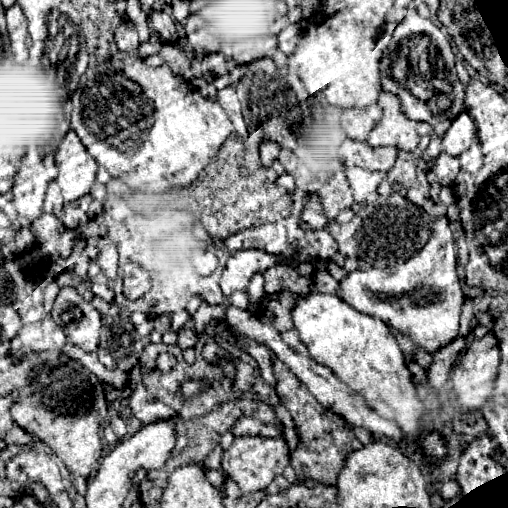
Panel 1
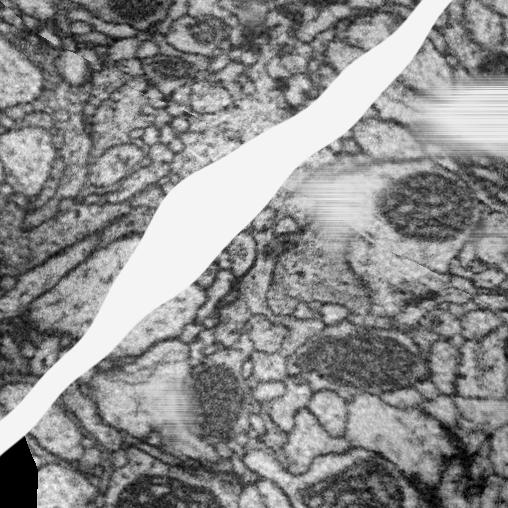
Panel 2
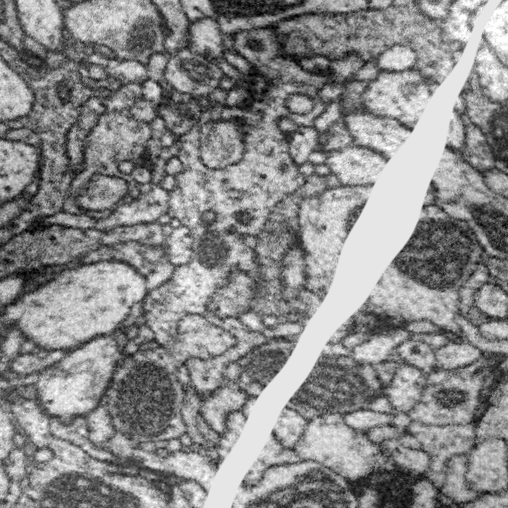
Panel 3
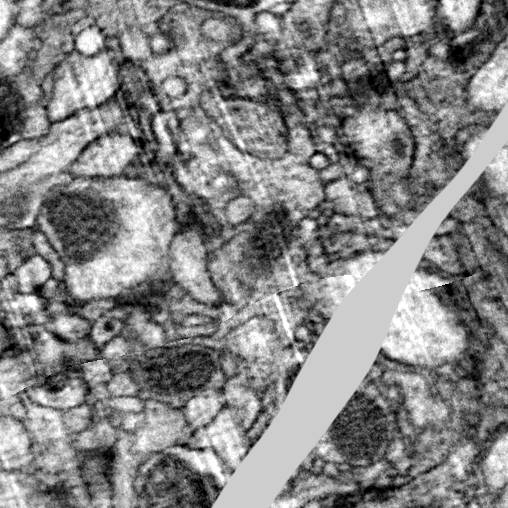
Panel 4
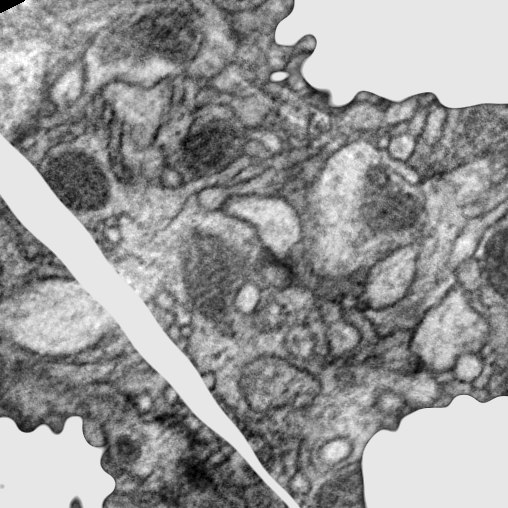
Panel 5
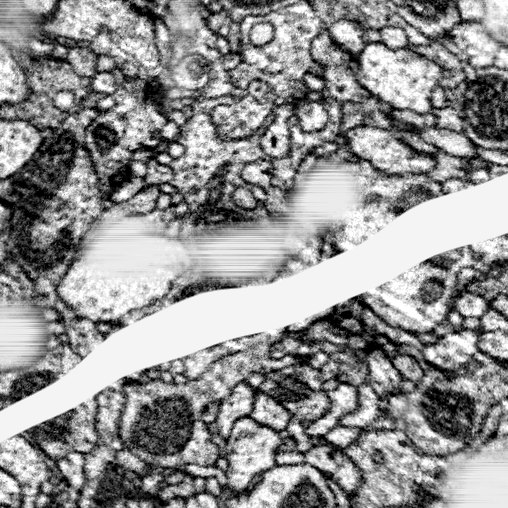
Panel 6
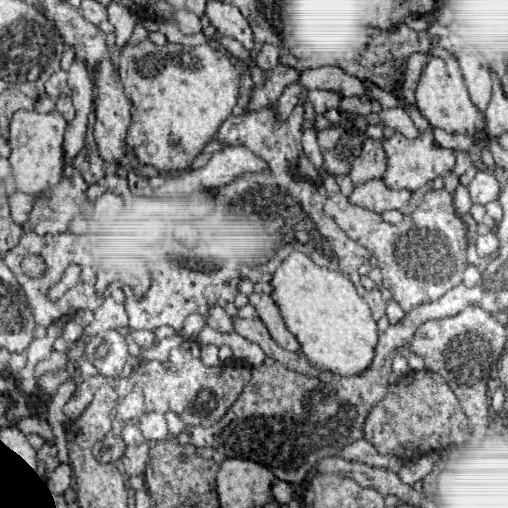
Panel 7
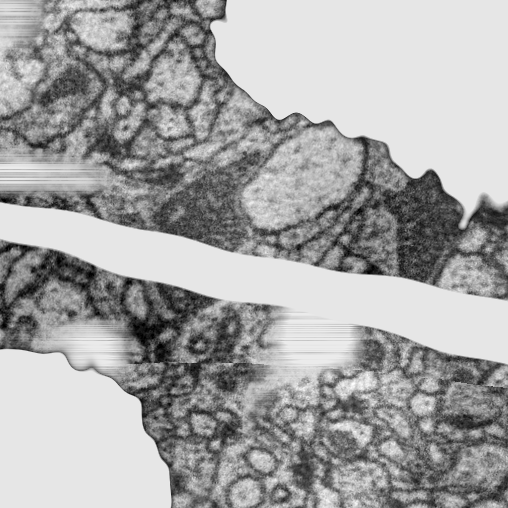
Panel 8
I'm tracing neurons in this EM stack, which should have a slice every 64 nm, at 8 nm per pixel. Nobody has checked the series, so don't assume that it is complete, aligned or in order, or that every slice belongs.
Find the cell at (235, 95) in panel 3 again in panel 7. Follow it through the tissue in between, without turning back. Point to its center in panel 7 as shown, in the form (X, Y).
(0, 309)

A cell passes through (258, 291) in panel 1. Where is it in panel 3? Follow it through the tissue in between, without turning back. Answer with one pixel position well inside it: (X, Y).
(28, 254)

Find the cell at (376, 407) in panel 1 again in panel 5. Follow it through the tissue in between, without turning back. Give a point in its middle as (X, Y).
(62, 316)

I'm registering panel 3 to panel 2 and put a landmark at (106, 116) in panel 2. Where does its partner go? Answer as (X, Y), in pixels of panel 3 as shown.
(95, 143)

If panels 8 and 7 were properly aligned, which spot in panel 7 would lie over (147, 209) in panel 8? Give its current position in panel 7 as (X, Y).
(269, 161)

